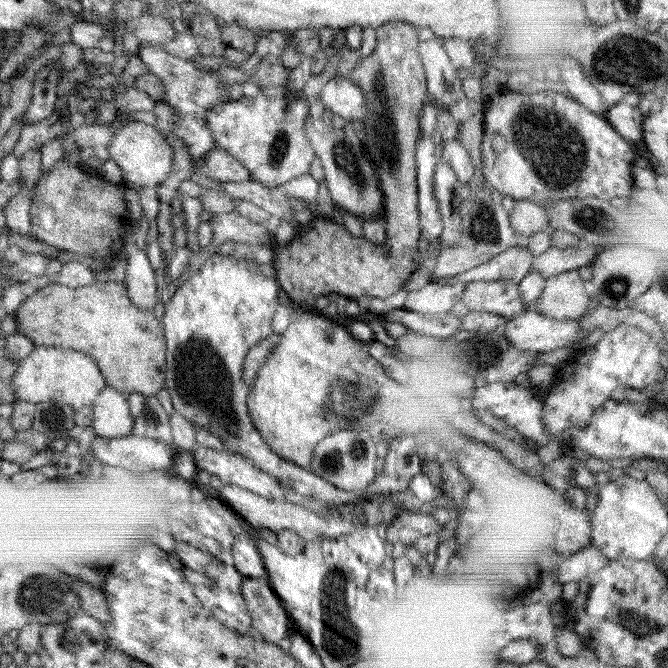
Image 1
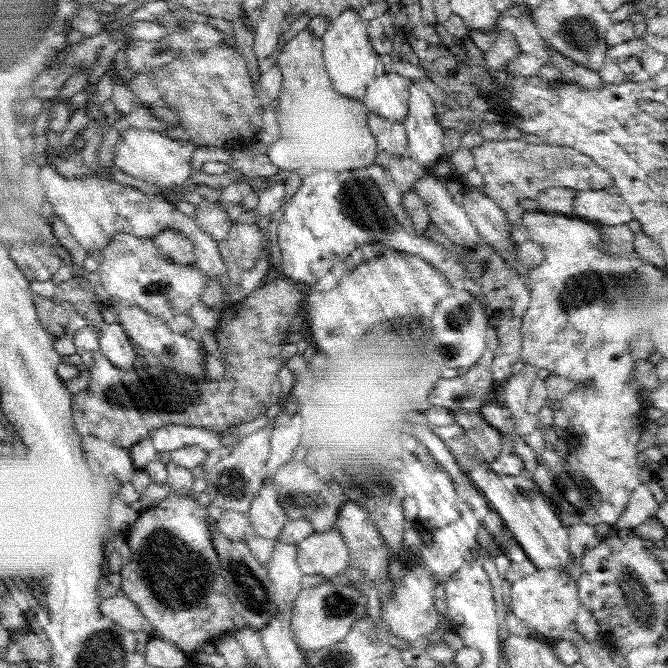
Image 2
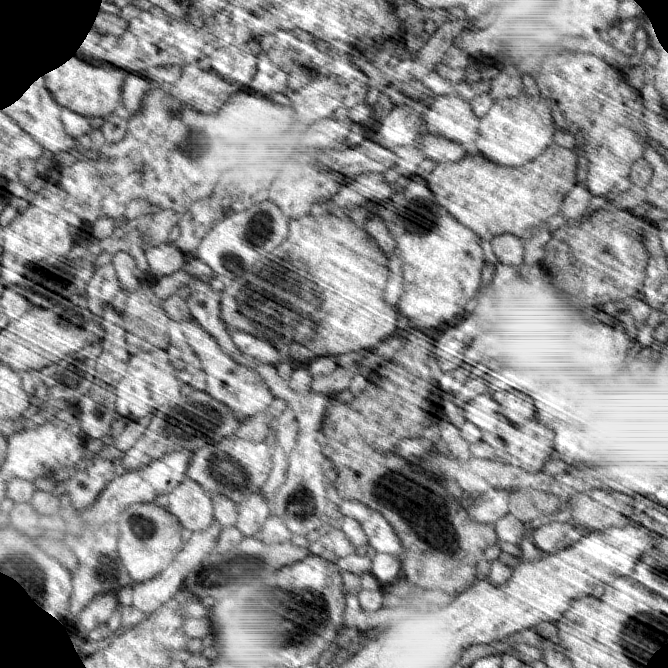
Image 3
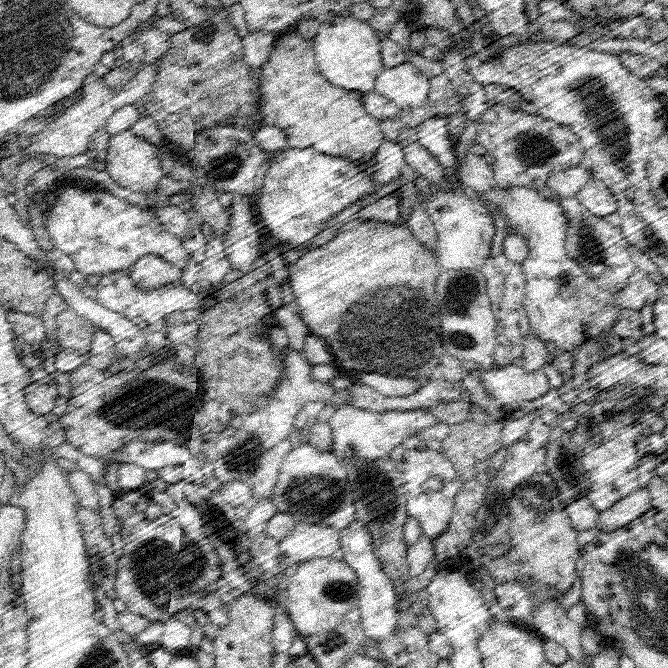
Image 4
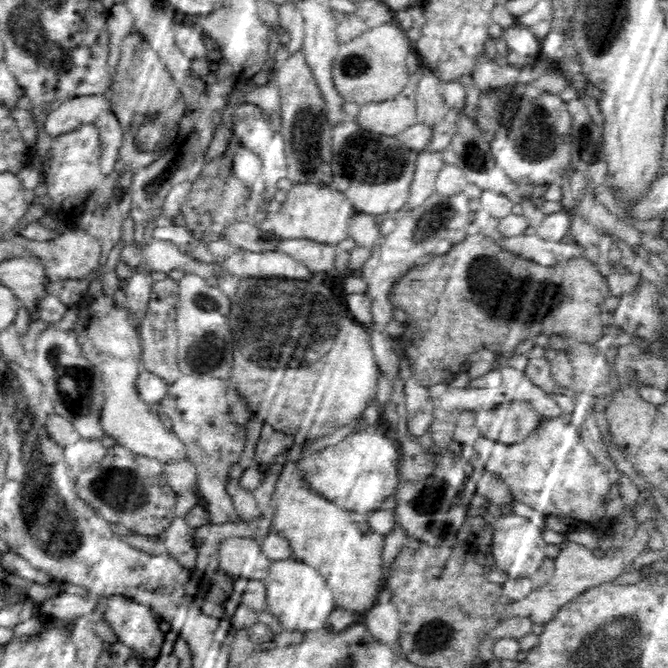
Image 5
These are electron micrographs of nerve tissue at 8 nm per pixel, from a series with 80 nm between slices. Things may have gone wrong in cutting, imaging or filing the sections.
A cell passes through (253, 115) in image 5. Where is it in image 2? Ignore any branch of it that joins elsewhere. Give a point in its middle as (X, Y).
(432, 488)

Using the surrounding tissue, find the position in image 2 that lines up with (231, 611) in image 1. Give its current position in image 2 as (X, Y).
(600, 177)

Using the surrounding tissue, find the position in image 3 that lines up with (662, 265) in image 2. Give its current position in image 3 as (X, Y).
(151, 72)

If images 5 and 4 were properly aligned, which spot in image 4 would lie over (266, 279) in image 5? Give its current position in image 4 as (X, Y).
(408, 369)

